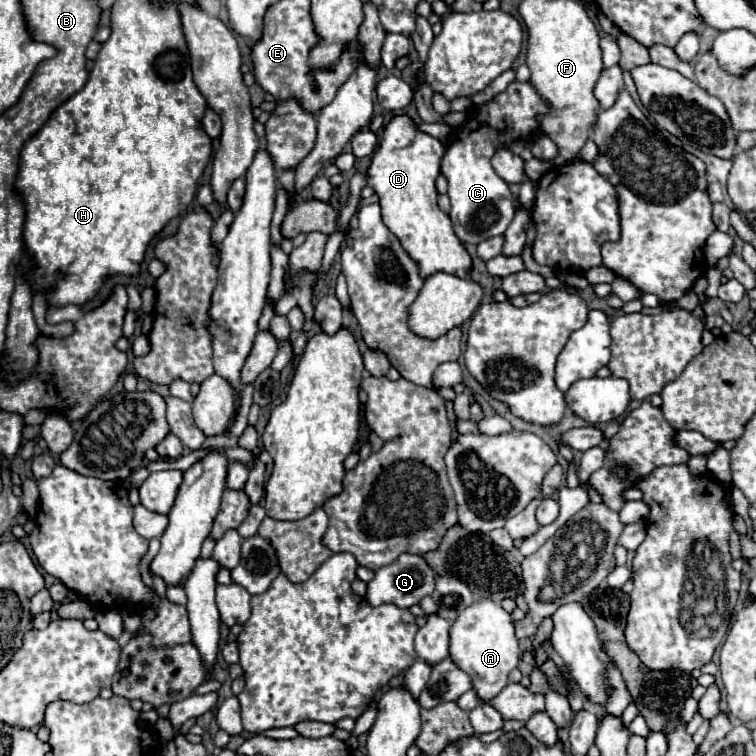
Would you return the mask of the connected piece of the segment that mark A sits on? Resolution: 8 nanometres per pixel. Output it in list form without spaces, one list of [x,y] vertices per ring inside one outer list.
[[[492,600],[466,608],[450,630],[450,658],[472,678],[472,688],[482,702],[498,696],[508,684],[508,674],[520,662],[520,648],[514,636],[512,616],[502,606],[496,606]]]

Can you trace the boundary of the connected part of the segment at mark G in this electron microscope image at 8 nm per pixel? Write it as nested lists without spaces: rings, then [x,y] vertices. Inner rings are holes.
[[[400,554],[392,564],[380,568],[374,576],[374,580],[367,584],[365,600],[372,606],[378,606],[382,602],[396,604],[400,608],[410,608],[412,604],[418,604],[424,596],[430,596],[434,588],[434,574],[432,568],[424,562],[422,556],[416,554]]]

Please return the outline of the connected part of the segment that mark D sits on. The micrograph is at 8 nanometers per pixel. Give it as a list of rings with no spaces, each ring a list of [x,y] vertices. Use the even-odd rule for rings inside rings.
[[[394,116],[382,134],[382,140],[372,154],[372,162],[366,174],[366,182],[380,198],[384,224],[398,236],[406,252],[420,264],[420,276],[430,276],[432,272],[456,272],[456,276],[466,276],[472,260],[464,244],[456,238],[448,214],[444,214],[436,204],[434,180],[440,174],[440,156],[444,154],[444,144],[416,128],[410,116]]]

